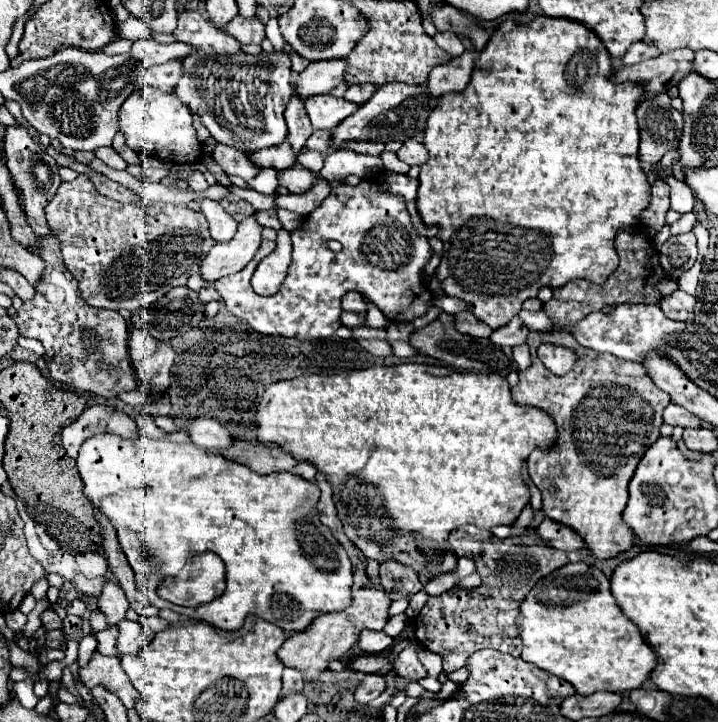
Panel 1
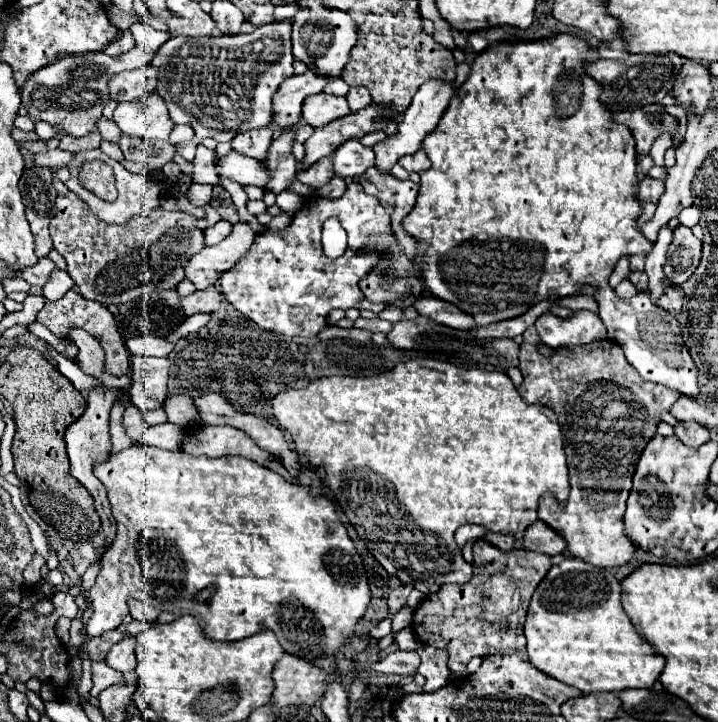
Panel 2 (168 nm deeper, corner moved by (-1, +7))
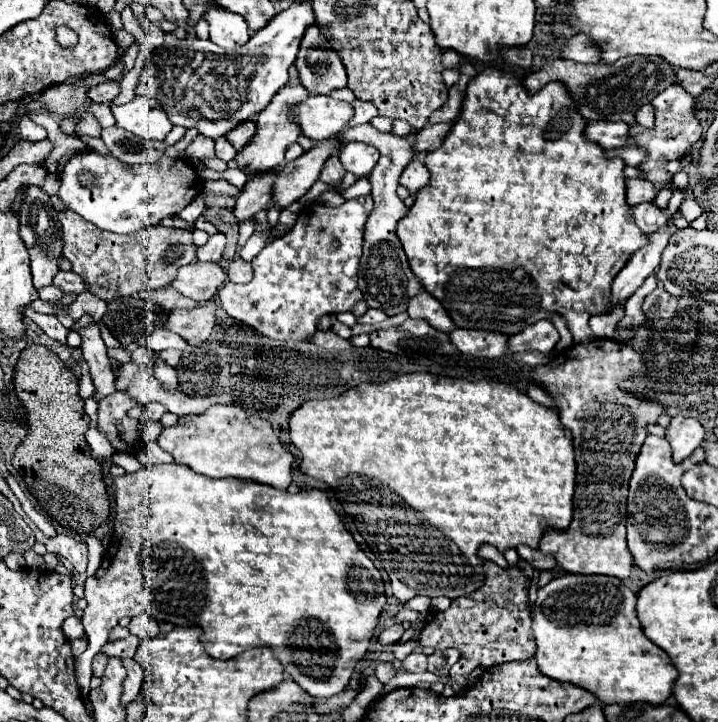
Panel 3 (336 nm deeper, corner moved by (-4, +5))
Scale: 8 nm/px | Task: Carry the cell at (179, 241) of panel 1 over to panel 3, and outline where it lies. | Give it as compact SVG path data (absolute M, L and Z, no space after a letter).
M61 210L59 220L63 230L63 256L71 262L71 270L83 278L87 290L105 302L135 296L141 290L165 288L177 276L179 266L197 260L195 244L187 230L157 224L135 234L121 236L93 226L73 210Z

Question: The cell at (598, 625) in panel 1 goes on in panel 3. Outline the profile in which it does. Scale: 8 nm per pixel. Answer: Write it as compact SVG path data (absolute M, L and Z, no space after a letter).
M561 572L543 588L537 590L533 604L533 634L537 642L537 666L541 674L557 680L581 686L597 696L603 704L629 704L651 702L663 704L671 694L671 684L677 678L677 670L671 664L665 650L657 648L641 630L635 612L637 596L619 578L599 574L565 574Z

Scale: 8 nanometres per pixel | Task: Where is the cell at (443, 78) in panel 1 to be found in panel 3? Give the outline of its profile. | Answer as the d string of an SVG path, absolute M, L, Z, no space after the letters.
M369 124L355 126L355 128L347 126L347 130L341 130L341 134L337 134L337 138L343 144L347 144L351 140L359 140L359 142L375 146L381 152L377 166L369 174L369 182L373 186L375 206L373 206L373 212L369 214L367 224L365 224L365 244L363 244L363 256L361 256L361 264L359 264L359 290L363 292L369 308L379 308L389 316L405 312L409 300L417 292L421 292L421 288L423 288L421 282L417 282L417 276L409 270L407 256L403 252L403 246L401 246L397 234L395 234L399 218L403 218L407 214L403 200L397 196L399 176L401 176L403 168L409 164L409 160L415 158L413 142L417 142L417 134L419 132L411 132L409 136L399 138L395 134L381 134Z

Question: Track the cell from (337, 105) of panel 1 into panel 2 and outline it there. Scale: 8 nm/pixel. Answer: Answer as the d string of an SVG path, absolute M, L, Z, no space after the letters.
M326 92L308 96L302 106L302 118L312 128L320 128L330 124L332 120L344 118L350 114L350 106L342 96L330 96Z

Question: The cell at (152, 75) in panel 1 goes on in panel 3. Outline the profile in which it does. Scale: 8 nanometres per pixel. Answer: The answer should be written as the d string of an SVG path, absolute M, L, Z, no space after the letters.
M111 80L111 82L105 82L105 84L99 84L99 86L93 86L89 90L89 98L91 102L113 102L121 92L121 86L119 82Z

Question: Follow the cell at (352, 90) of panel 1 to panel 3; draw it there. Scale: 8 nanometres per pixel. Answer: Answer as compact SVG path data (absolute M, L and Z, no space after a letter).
M353 100L351 102L355 114L349 120L349 126L359 126L359 124L367 124L371 118L377 116L377 108L371 102L361 102L361 100Z

